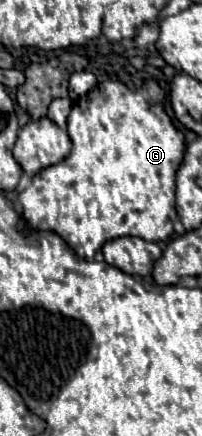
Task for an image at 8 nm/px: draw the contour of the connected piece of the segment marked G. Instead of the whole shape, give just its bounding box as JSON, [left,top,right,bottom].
[17,81,185,261]

